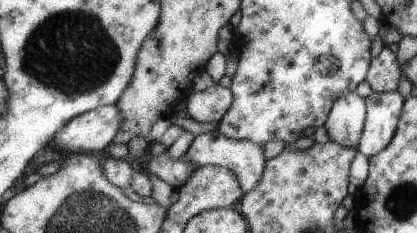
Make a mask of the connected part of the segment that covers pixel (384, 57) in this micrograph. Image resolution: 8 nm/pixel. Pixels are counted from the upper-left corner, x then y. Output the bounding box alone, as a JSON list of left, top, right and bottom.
[367,46,401,92]

